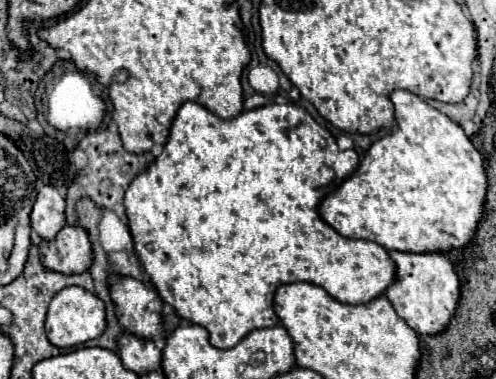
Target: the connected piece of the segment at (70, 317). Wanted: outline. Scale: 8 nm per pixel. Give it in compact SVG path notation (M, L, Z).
M70 286L70 288L60 290L52 298L48 314L46 314L46 336L50 338L54 346L72 348L72 346L98 338L104 330L106 330L106 308L104 308L104 302L96 294L80 286Z

